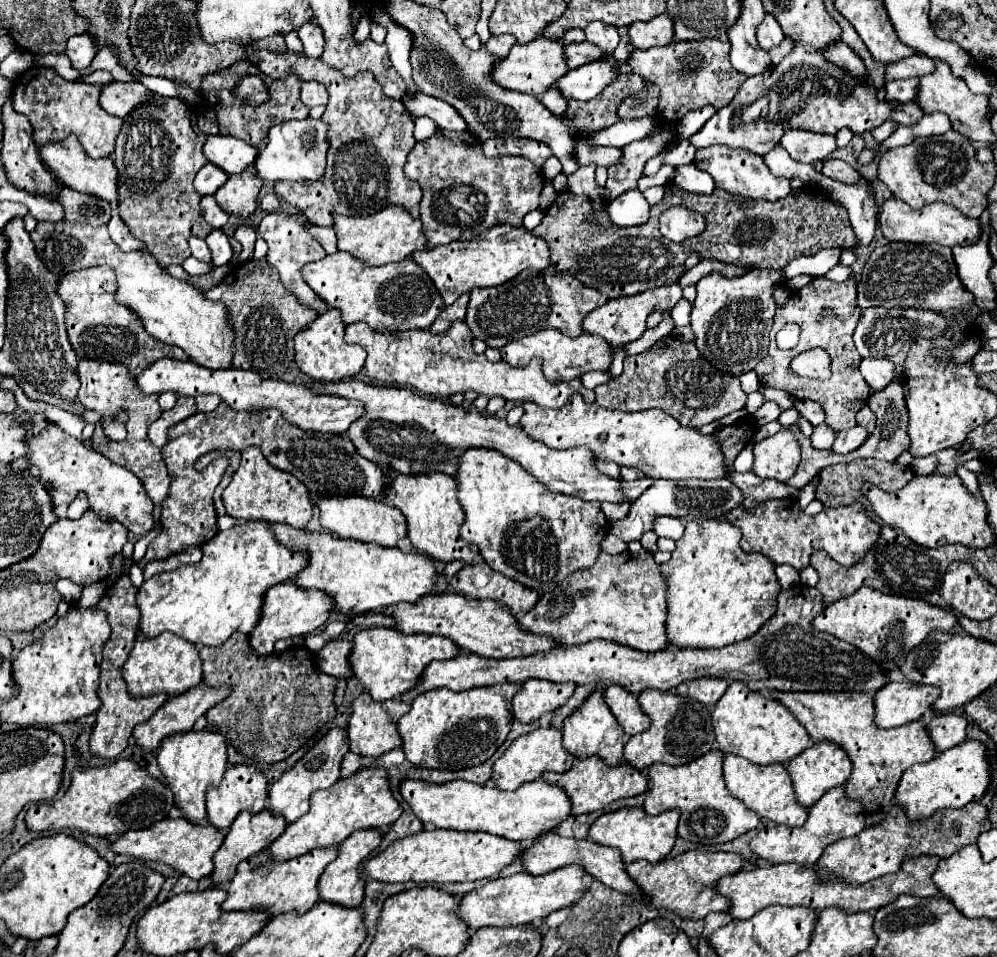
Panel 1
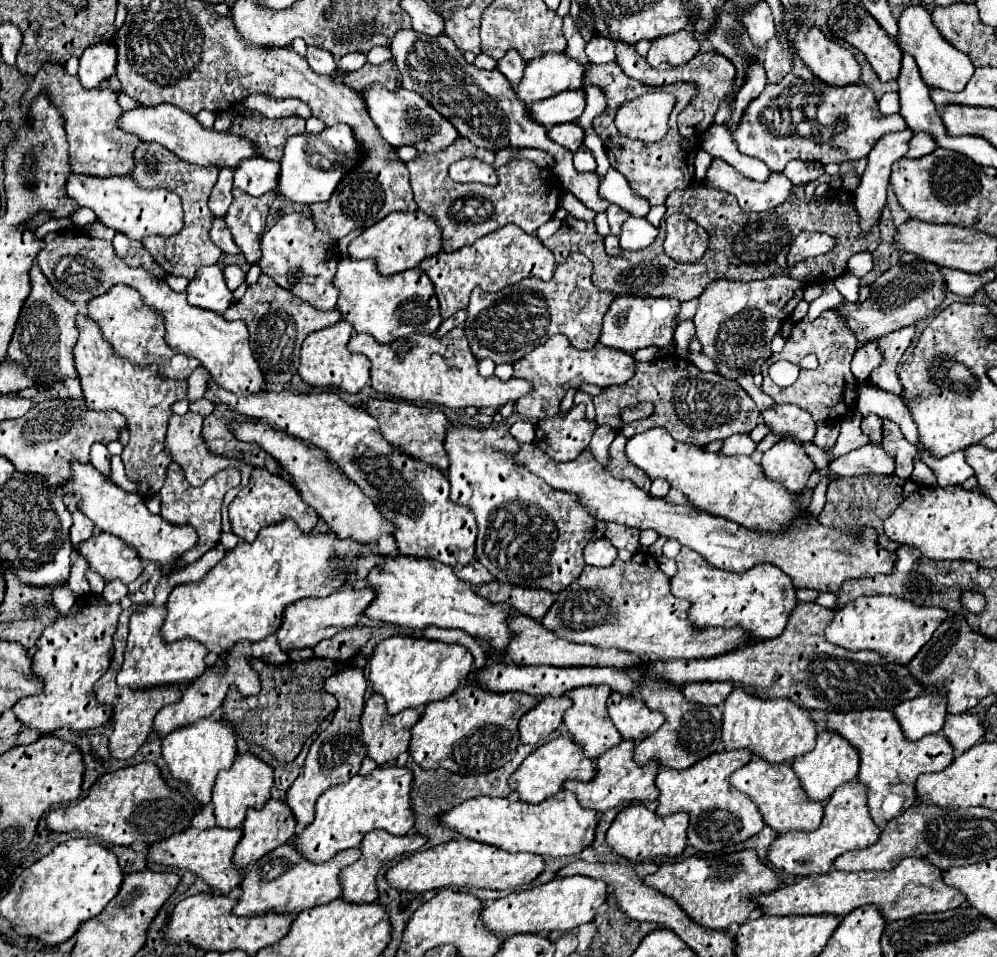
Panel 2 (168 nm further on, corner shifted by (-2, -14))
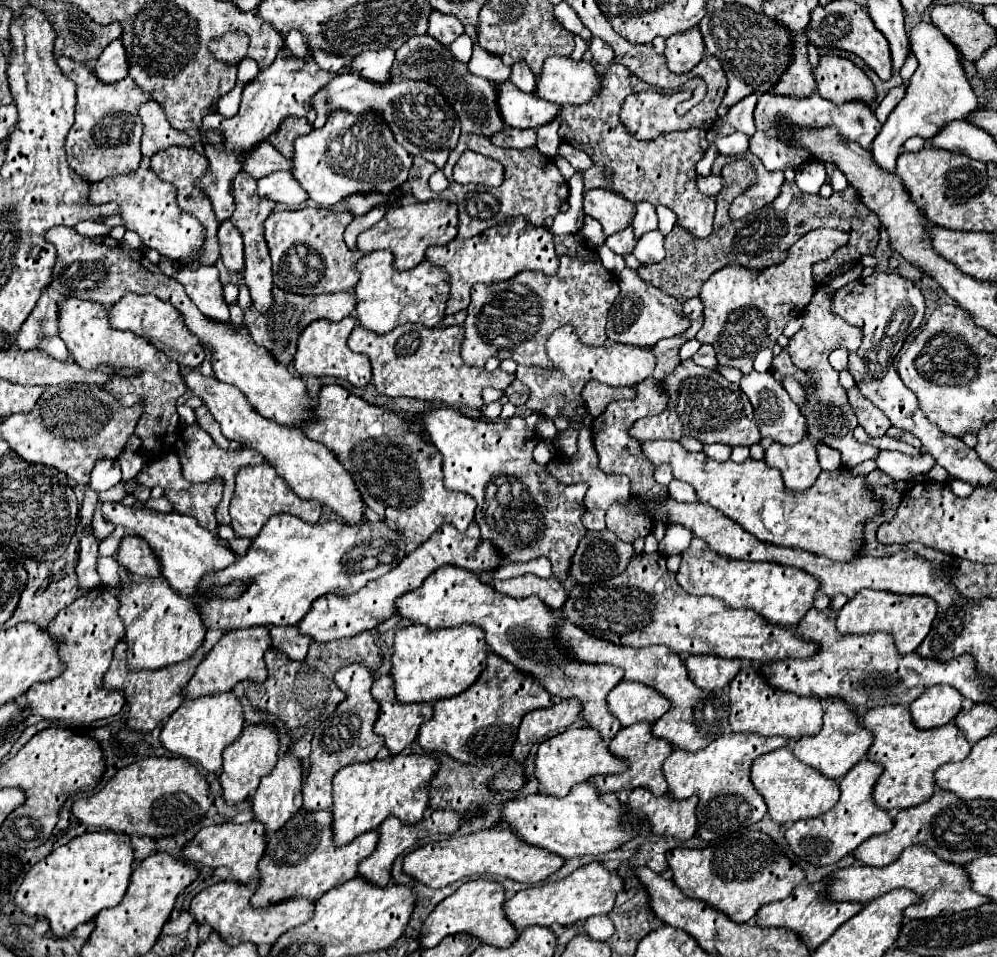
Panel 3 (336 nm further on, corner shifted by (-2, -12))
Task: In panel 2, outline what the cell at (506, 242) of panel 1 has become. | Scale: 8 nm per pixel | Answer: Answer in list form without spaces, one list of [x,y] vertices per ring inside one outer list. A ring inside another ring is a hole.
[[[505,225],[481,237],[477,243],[461,247],[459,251],[439,251],[437,255],[423,259],[419,269],[425,271],[433,281],[441,305],[441,317],[449,319],[459,309],[467,309],[469,295],[475,287],[491,293],[507,285],[515,285],[525,277],[539,277],[543,281],[549,281],[555,273],[555,257],[535,235],[529,235],[515,225]]]

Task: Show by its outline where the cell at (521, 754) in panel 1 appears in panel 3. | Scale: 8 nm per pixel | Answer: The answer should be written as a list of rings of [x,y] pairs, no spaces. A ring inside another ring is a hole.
[[[591,727],[567,729],[543,741],[535,755],[535,777],[539,781],[539,791],[553,797],[565,797],[573,785],[583,783],[593,775],[611,775],[625,769],[627,765],[623,761],[617,761],[617,757],[611,757],[607,743],[603,743],[599,733]]]

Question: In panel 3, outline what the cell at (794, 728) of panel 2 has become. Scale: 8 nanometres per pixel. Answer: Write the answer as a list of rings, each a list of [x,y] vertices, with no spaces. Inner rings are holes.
[[[745,665],[729,685],[729,727],[735,733],[757,733],[763,737],[789,737],[793,741],[805,735],[817,735],[821,731],[823,709],[815,697],[799,697],[795,693],[783,693],[781,689],[771,689],[759,681],[755,667]]]

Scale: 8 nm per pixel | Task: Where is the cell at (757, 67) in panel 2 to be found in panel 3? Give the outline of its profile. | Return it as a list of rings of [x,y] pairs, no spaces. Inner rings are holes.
[[[753,93],[745,99],[741,99],[739,103],[735,103],[733,107],[729,107],[727,115],[719,121],[719,125],[731,125],[735,131],[745,133],[749,138],[755,133],[755,123],[753,123],[753,109],[757,103],[759,93]]]

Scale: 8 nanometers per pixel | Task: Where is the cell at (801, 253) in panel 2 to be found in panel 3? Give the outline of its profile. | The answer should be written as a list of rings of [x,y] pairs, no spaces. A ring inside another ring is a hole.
[[[815,229],[815,231],[809,231],[807,235],[803,235],[787,253],[787,259],[775,267],[767,267],[763,271],[749,271],[745,267],[725,267],[723,271],[715,271],[705,283],[703,283],[703,289],[701,289],[701,301],[703,301],[703,307],[705,307],[705,323],[701,327],[701,331],[697,333],[697,339],[701,343],[711,343],[715,347],[715,353],[717,353],[717,361],[721,365],[729,365],[729,367],[735,367],[743,373],[751,373],[753,371],[753,361],[755,361],[755,355],[761,351],[761,349],[767,349],[767,347],[775,347],[777,343],[777,337],[783,333],[785,325],[795,319],[795,317],[801,317],[805,305],[809,303],[809,299],[813,297],[815,293],[815,281],[813,281],[813,275],[811,275],[811,267],[817,263],[817,261],[823,261],[827,257],[831,257],[839,247],[847,245],[849,237],[847,233],[843,231],[837,231],[837,229]]]

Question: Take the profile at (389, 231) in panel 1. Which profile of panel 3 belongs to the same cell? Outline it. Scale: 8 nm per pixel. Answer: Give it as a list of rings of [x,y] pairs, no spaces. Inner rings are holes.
[[[427,201],[427,203],[405,203],[399,207],[391,207],[385,217],[361,233],[357,237],[357,249],[361,253],[371,253],[379,249],[387,249],[393,253],[393,267],[397,271],[407,271],[419,265],[425,259],[427,247],[433,245],[447,245],[455,239],[457,233],[457,209],[449,201]]]

